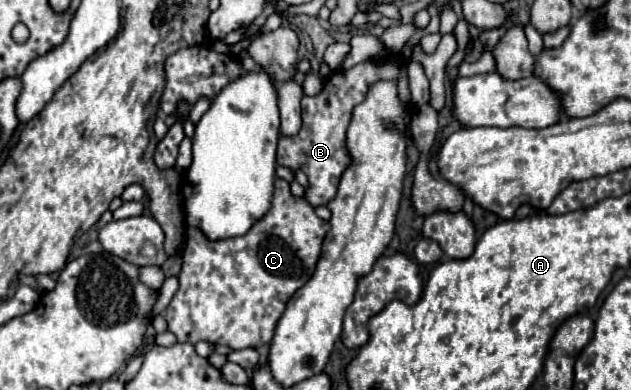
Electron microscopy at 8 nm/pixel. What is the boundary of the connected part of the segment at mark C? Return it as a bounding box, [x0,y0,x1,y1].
[165,178,329,350]

